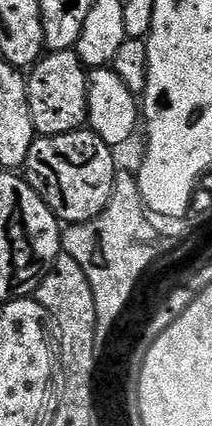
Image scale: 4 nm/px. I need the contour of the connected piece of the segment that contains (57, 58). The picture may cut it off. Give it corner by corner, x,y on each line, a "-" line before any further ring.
53,50
30,67
27,79
29,112
33,116
36,135
44,138
65,136
87,126
87,75
88,67
74,50

